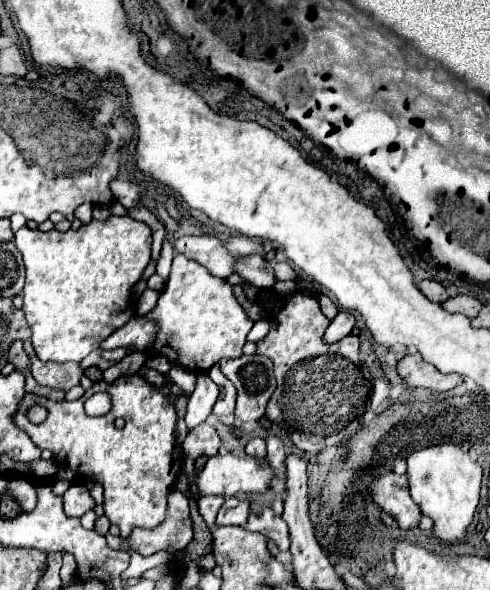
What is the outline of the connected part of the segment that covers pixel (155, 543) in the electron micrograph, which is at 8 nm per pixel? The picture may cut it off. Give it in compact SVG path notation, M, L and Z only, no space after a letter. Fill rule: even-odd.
M172 490L168 498L166 520L156 528L146 530L132 528L126 544L130 550L140 552L142 556L152 556L160 550L166 550L172 556L172 562L182 562L182 554L192 542L192 518L188 498L180 490Z

